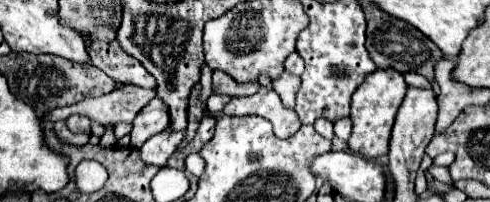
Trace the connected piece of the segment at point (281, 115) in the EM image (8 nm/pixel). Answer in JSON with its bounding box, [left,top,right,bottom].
[223,87,301,139]

